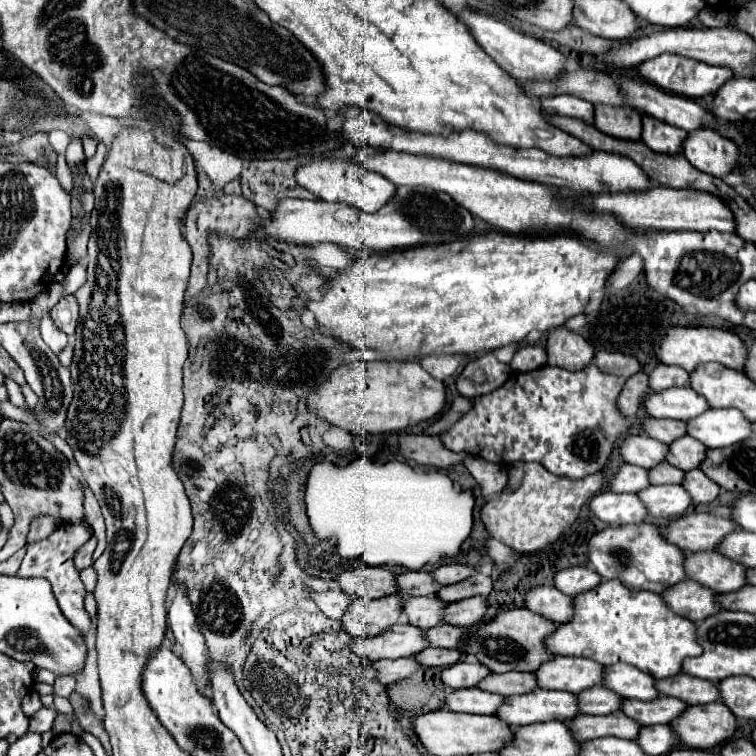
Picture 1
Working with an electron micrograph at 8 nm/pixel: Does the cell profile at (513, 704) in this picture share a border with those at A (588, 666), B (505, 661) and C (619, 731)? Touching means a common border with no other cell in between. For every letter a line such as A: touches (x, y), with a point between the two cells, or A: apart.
A: touches (556, 690)
B: apart
C: touches (573, 718)

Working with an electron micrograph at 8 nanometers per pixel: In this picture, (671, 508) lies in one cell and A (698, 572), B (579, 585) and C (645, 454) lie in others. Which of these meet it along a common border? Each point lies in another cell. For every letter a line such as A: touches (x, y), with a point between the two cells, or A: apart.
A: apart
B: apart
C: apart

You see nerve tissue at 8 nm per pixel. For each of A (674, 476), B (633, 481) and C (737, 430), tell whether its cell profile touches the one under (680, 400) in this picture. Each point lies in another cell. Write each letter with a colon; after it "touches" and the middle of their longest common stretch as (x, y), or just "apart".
A: apart
B: apart
C: touches (697, 415)

